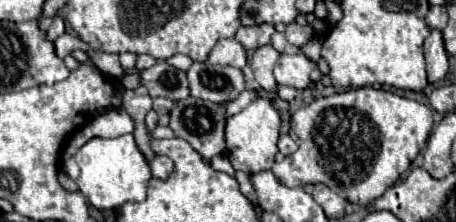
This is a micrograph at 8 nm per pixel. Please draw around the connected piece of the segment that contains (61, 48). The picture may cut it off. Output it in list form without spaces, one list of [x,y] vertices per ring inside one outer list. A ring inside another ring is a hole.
[[[64,33],[60,35],[56,41],[54,41],[54,51],[60,59],[64,59],[66,55],[70,55],[74,49],[82,49],[82,51],[92,51],[92,47],[88,43],[84,43],[82,39],[78,39],[76,35],[70,35],[70,33]]]

